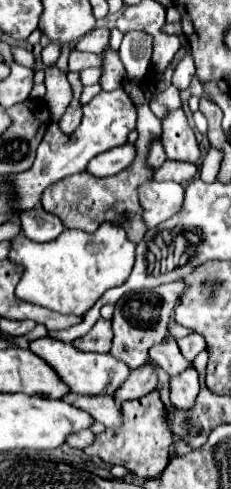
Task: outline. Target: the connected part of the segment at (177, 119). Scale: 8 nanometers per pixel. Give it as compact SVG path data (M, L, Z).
M182 110L170 112L170 116L162 122L162 140L164 140L164 152L168 160L184 160L196 164L200 158L200 148L194 138L192 128L188 128L186 116Z

